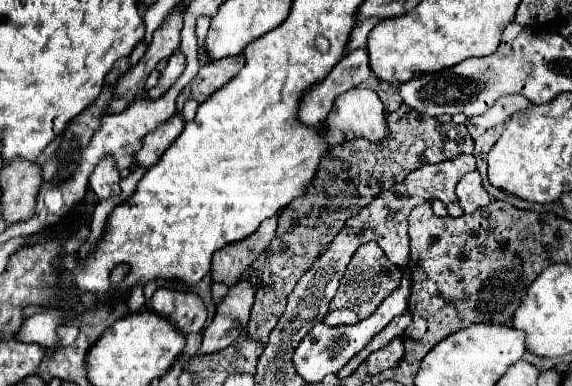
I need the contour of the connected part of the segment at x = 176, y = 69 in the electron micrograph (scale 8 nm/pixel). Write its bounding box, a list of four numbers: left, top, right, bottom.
[149,50,185,100]

